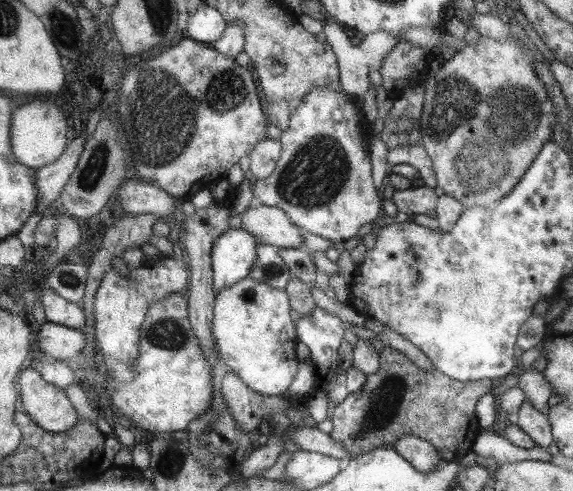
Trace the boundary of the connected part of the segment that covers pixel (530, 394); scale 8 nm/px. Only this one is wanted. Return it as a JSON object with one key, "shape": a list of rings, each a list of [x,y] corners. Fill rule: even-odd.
{"shape":[[[517,370],[517,387],[525,393],[525,399],[532,403],[532,406],[548,415],[547,399],[552,395],[553,389],[550,389],[549,381],[546,381],[545,374],[538,370]]]}

